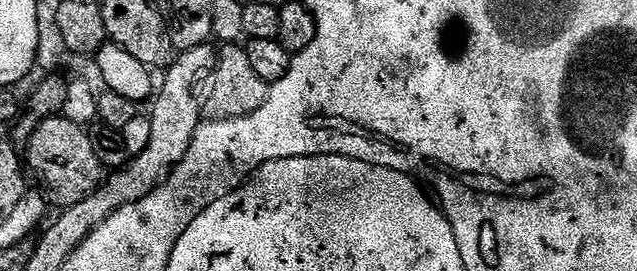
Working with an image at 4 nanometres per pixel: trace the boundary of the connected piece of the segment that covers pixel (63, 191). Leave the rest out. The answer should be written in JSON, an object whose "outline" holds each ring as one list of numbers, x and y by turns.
{"outline":[[56,116,42,122,25,147,26,169,35,173,36,180,44,186,39,185,50,205,58,208,81,204,85,196,93,196,93,192,105,181,105,167,101,160,97,160,97,152,93,152,87,130,67,117]]}

